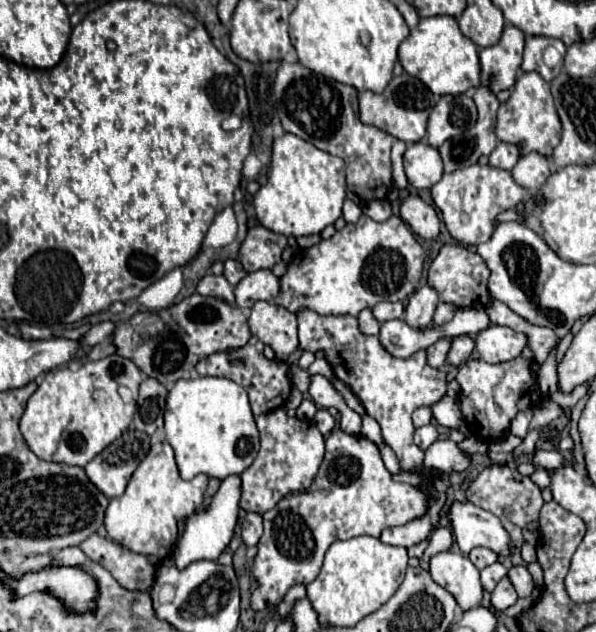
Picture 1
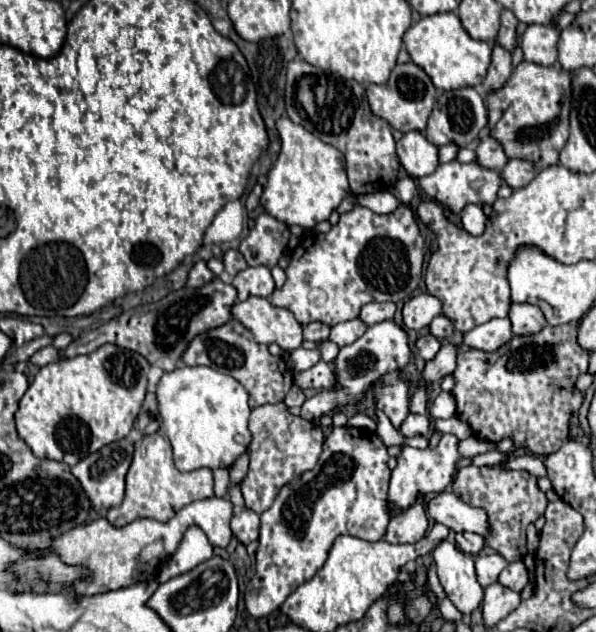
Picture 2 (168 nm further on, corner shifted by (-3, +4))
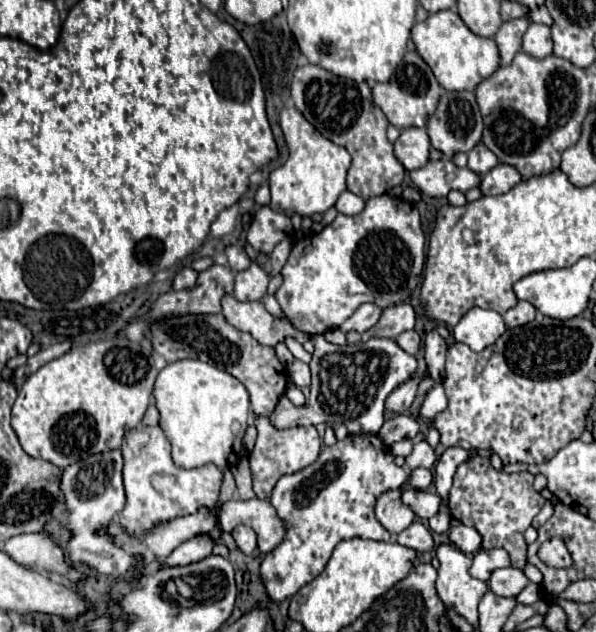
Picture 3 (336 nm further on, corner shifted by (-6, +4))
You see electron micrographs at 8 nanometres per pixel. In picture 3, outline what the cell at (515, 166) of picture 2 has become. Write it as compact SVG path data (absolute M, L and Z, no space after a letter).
M499 163L495 169L491 169L487 175L483 175L483 181L479 189L483 195L501 195L513 189L517 183L521 183L523 177L513 165L503 165Z

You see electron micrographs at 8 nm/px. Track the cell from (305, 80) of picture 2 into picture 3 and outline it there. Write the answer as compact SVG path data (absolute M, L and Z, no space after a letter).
M305 65L297 67L291 81L291 99L295 109L329 141L341 145L353 157L347 173L347 189L363 199L371 199L389 193L393 187L403 183L405 169L393 153L393 143L387 139L389 121L383 111L373 103L371 89L367 83L355 83L345 77L337 77L331 71Z

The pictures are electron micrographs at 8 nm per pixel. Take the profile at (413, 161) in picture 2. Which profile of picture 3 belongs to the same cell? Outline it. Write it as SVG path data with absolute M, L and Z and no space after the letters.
M403 129L401 137L395 141L395 157L403 163L407 171L421 169L429 161L431 141L425 129Z

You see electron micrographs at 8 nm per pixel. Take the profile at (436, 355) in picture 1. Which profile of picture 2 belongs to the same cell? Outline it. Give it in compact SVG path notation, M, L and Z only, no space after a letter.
M422 335L416 339L416 349L424 357L424 361L428 361L438 353L440 341L436 341L436 337L432 337L432 335Z

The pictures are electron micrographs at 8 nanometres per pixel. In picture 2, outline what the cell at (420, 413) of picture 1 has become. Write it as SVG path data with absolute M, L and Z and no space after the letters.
M420 385L414 389L414 395L410 399L410 411L412 413L426 413L426 403L428 403L428 397L426 397L426 385Z

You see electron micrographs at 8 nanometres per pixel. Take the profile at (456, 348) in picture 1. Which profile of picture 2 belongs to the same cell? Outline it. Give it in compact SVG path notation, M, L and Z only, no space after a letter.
M446 343L440 347L438 355L430 361L426 361L420 381L422 383L438 383L442 377L450 375L456 369L456 347L452 343Z

